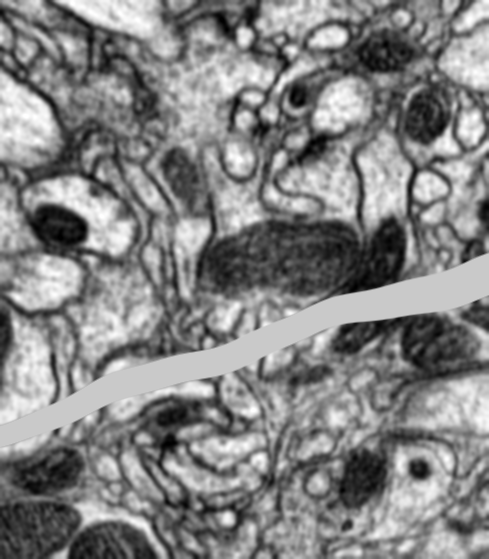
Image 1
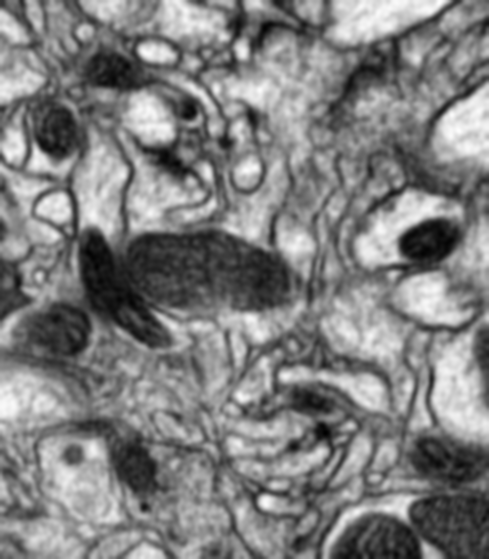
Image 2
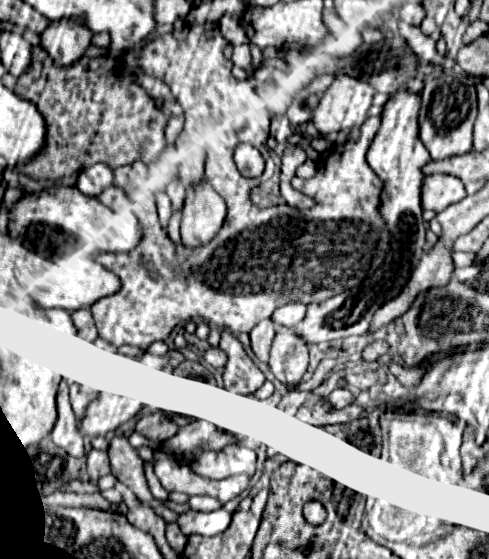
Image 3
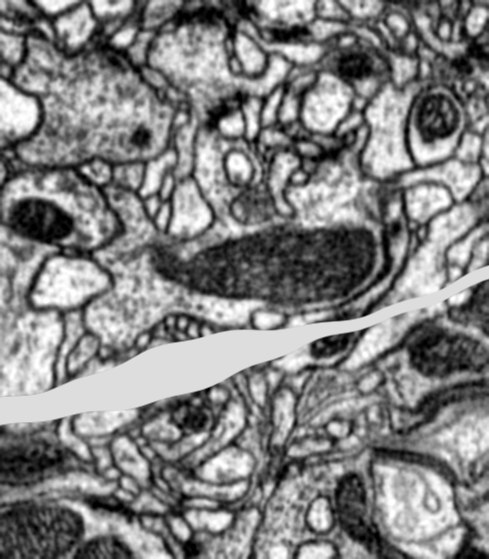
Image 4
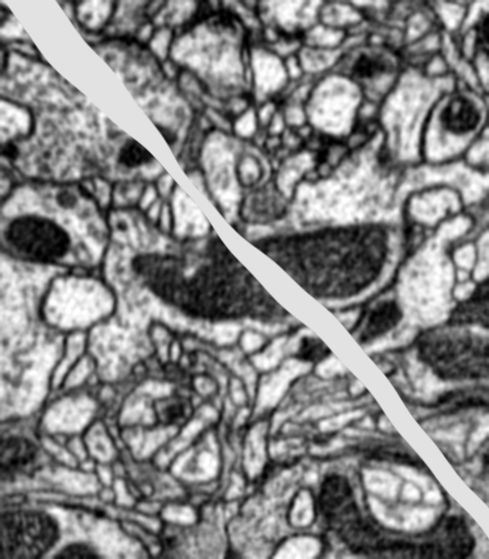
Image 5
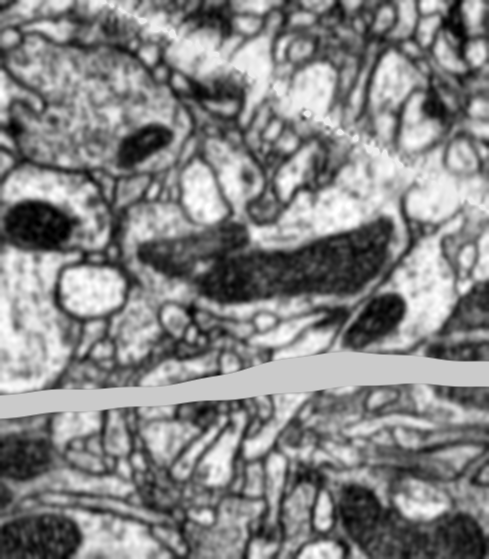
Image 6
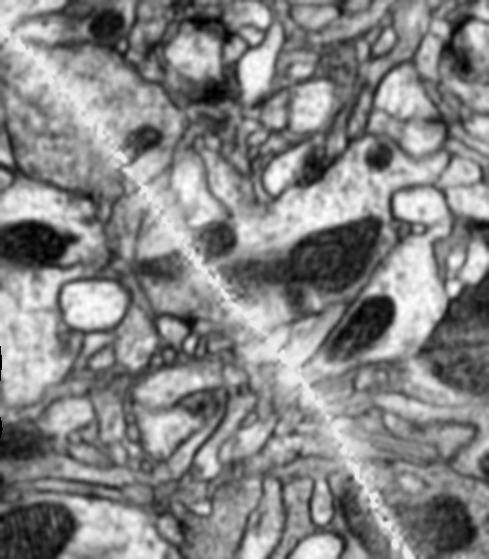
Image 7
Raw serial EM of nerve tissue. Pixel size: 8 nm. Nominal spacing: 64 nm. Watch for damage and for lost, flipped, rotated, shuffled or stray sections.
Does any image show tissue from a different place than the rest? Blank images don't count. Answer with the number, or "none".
none

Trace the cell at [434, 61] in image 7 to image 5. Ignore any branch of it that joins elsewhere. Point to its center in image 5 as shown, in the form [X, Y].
[480, 8]

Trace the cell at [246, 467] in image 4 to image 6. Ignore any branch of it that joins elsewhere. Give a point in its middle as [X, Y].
[217, 470]

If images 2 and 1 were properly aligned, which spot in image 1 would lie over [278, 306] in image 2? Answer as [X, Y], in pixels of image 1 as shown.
[207, 294]

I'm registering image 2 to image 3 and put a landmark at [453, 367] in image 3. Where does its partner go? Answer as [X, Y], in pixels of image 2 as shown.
[47, 390]

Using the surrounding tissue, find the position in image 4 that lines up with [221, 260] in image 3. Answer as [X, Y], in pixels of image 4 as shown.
[207, 263]

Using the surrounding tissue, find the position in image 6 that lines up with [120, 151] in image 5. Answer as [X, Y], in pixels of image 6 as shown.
[132, 138]

